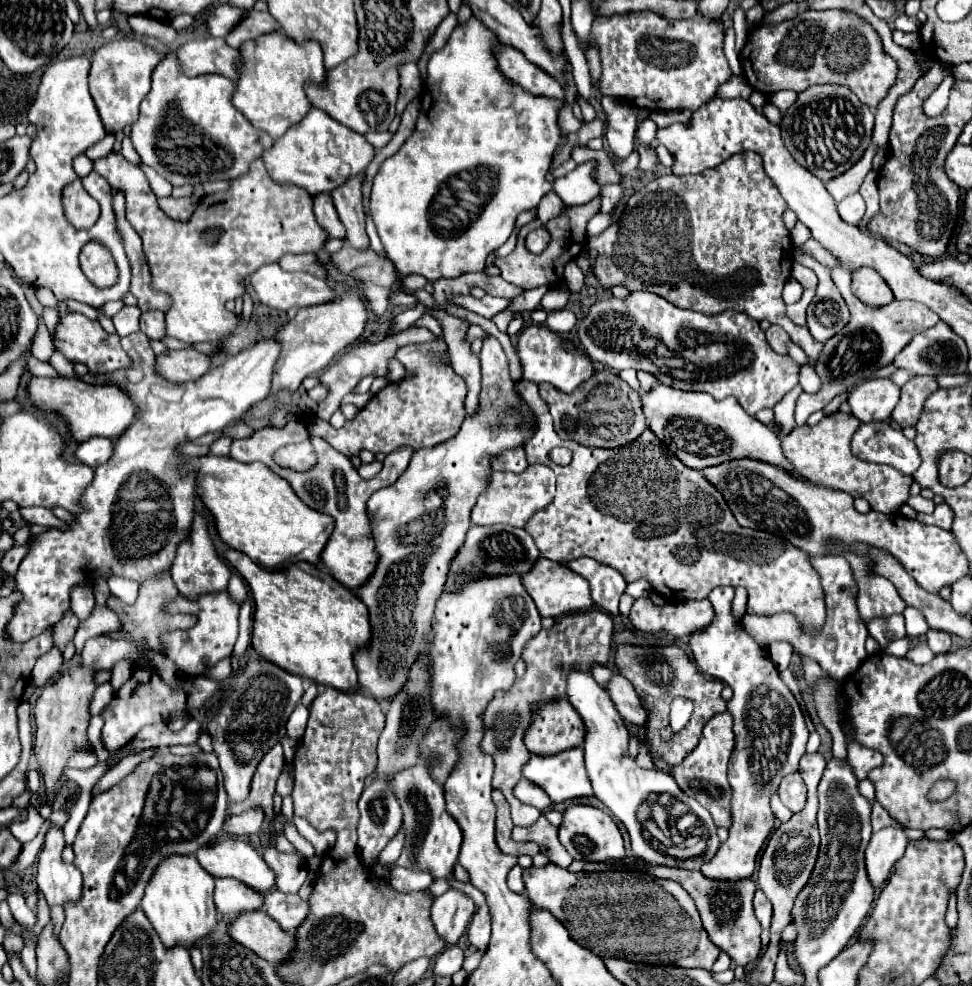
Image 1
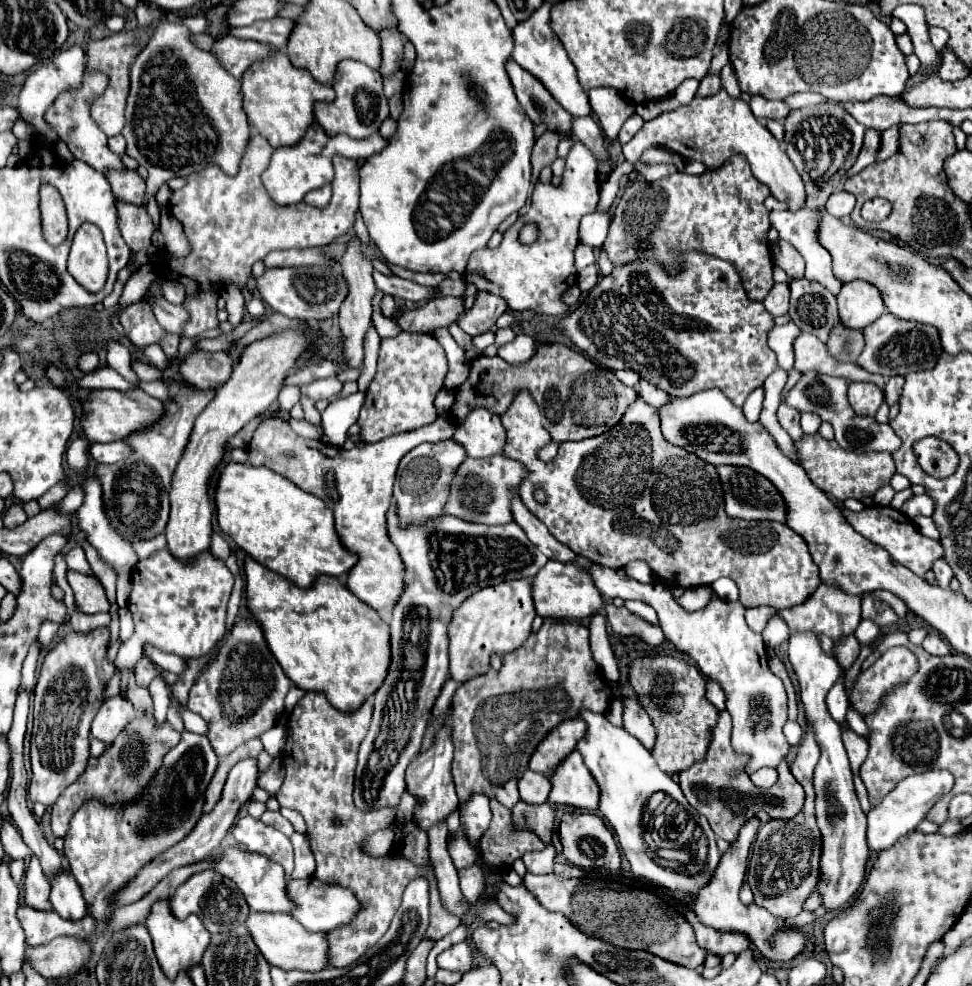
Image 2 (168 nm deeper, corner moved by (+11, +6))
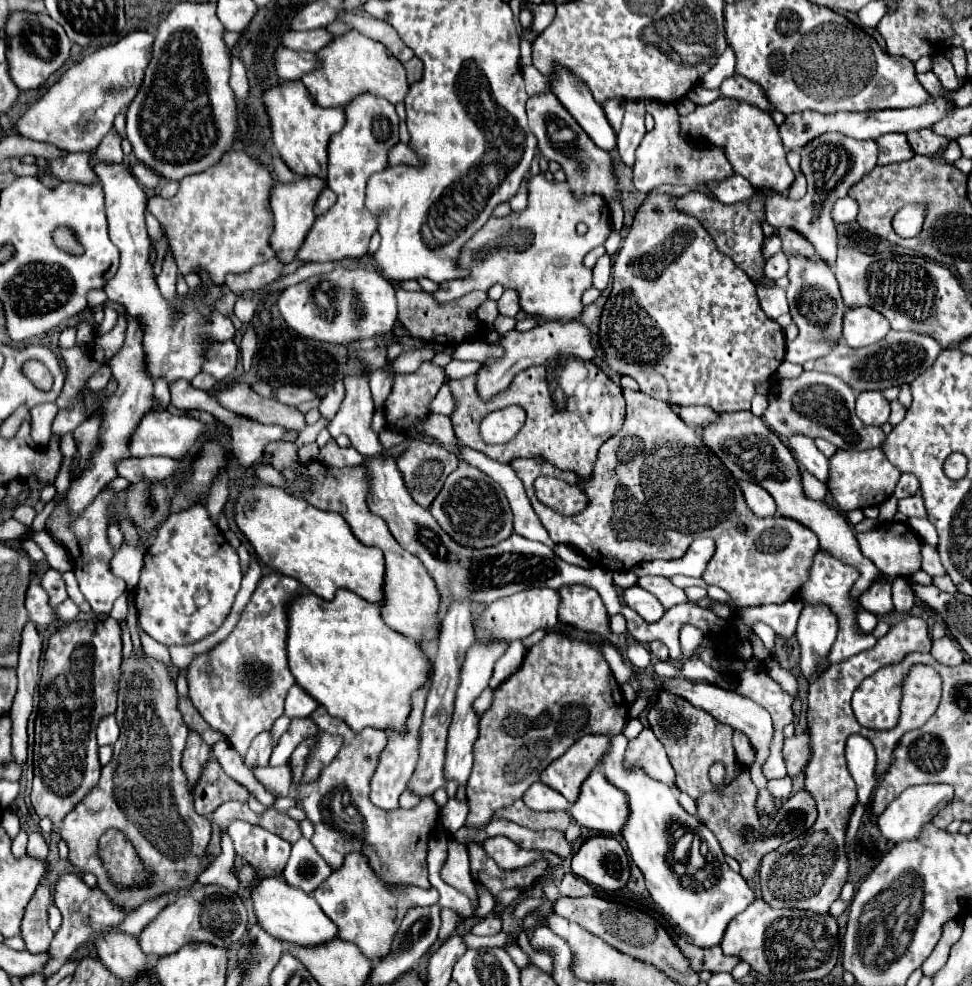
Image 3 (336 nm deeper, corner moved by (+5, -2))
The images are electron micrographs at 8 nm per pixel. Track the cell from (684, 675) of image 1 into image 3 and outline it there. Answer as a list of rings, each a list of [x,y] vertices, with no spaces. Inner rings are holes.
[[[661,693],[653,705],[653,709],[649,709],[649,725],[653,729],[653,733],[657,735],[657,739],[665,745],[667,757],[677,773],[677,789],[687,793],[691,799],[697,801],[699,795],[703,793],[711,793],[717,787],[711,785],[709,781],[709,767],[715,761],[723,761],[727,767],[727,777],[737,775],[737,757],[731,745],[731,735],[733,735],[733,727],[719,723],[715,717],[711,717],[707,711],[693,707],[691,703],[687,703],[681,697],[669,695],[669,693]]]

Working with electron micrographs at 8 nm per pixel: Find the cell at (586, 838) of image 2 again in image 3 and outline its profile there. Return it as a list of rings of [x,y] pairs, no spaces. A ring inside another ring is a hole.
[[[615,837],[587,839],[571,859],[571,869],[577,877],[607,891],[625,889],[631,869],[623,845]]]

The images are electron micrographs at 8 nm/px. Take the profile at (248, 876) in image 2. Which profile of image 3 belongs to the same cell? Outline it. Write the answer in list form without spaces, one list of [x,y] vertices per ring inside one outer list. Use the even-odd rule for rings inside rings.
[[[279,877],[261,879],[255,885],[255,889],[251,889],[251,897],[253,897],[253,907],[261,927],[285,943],[293,943],[299,947],[317,947],[317,945],[339,939],[337,937],[339,929],[331,919],[327,919],[327,915],[321,911],[315,899],[295,887],[289,887]]]

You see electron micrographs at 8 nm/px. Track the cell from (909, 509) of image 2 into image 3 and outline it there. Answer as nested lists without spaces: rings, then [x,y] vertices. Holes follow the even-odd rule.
[[[913,495],[913,497],[905,497],[899,499],[899,507],[897,507],[903,515],[907,517],[925,517],[925,505],[923,505],[923,497]]]

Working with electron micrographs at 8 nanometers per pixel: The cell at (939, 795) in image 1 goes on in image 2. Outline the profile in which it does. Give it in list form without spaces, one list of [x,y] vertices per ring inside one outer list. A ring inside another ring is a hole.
[[[925,771],[921,775],[905,777],[877,807],[871,807],[867,813],[867,845],[871,853],[881,853],[891,847],[897,839],[905,837],[915,829],[919,821],[927,815],[927,811],[939,801],[939,797],[947,795],[953,787],[953,775],[949,771]]]

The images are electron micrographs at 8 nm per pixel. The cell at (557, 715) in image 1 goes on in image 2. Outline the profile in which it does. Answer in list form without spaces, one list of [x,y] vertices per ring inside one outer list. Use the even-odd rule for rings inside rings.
[[[581,717],[561,721],[557,727],[553,727],[553,731],[549,731],[549,737],[545,737],[537,745],[537,751],[533,751],[531,755],[529,769],[543,775],[551,775],[557,763],[575,749],[577,741],[585,735],[585,729],[587,727]]]

